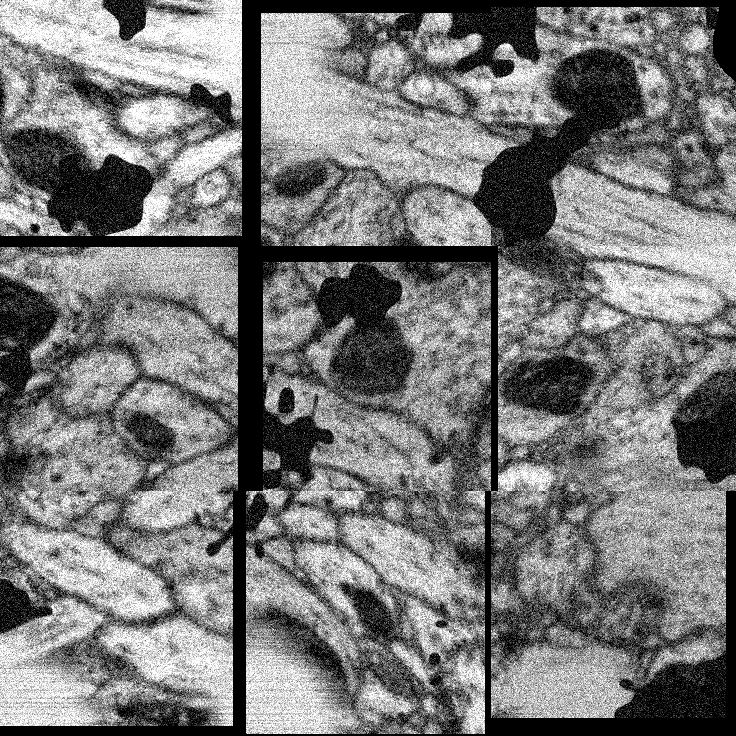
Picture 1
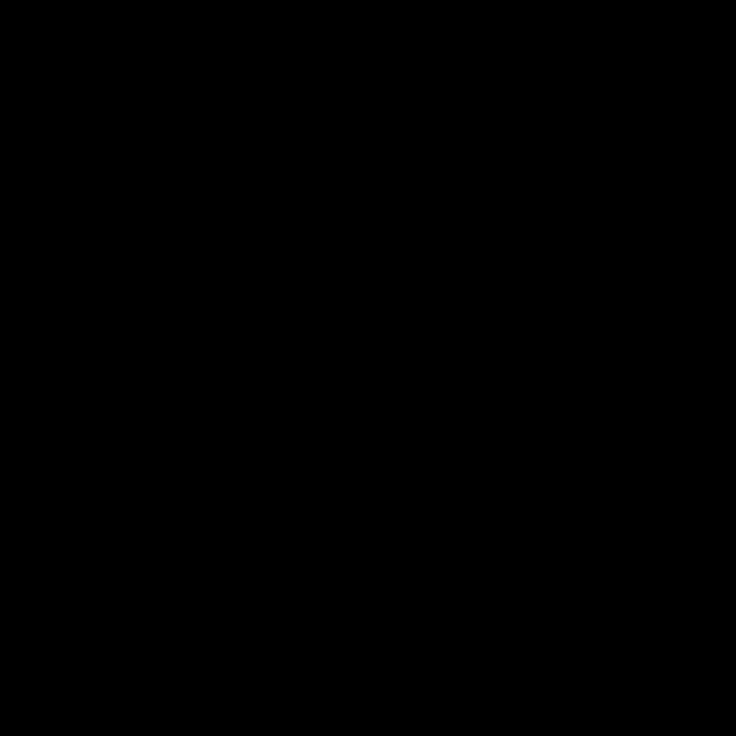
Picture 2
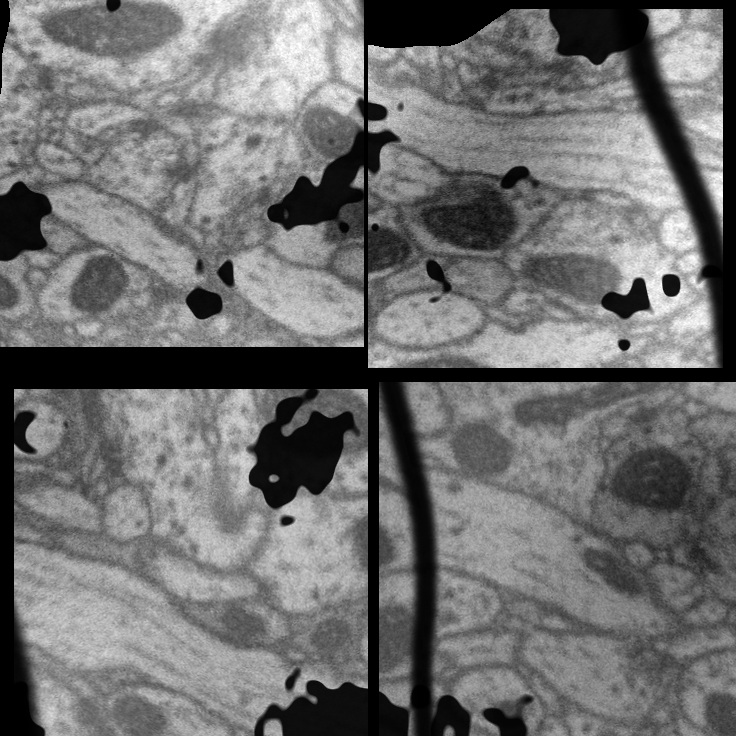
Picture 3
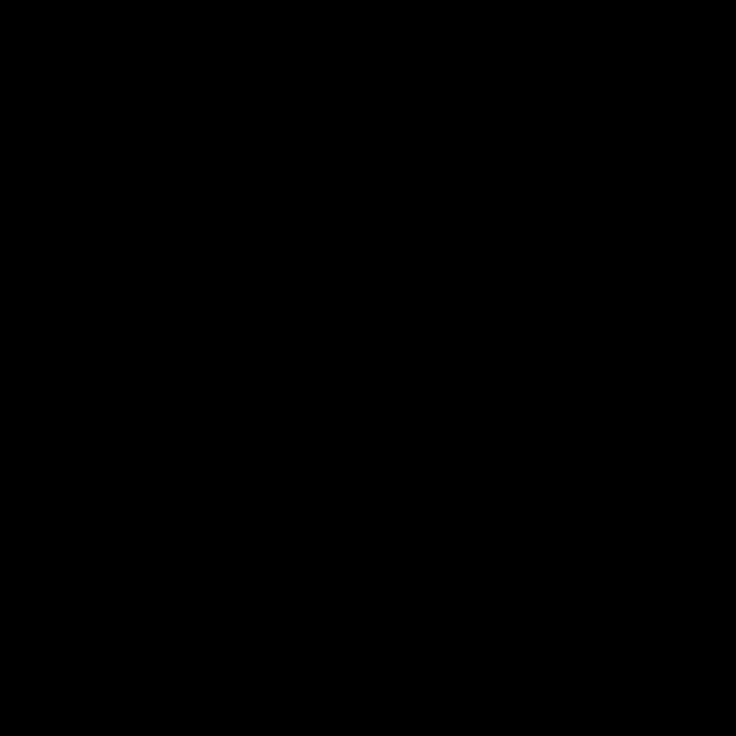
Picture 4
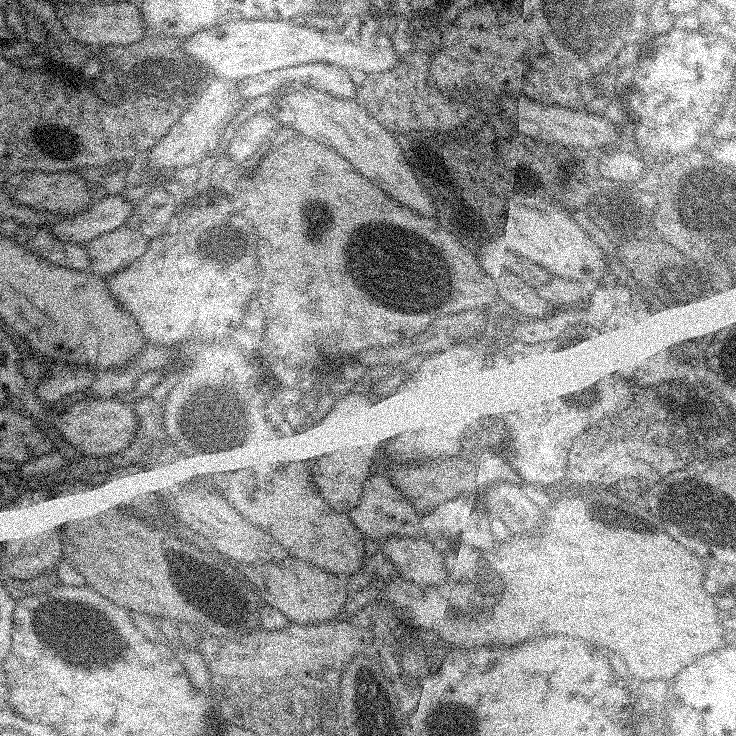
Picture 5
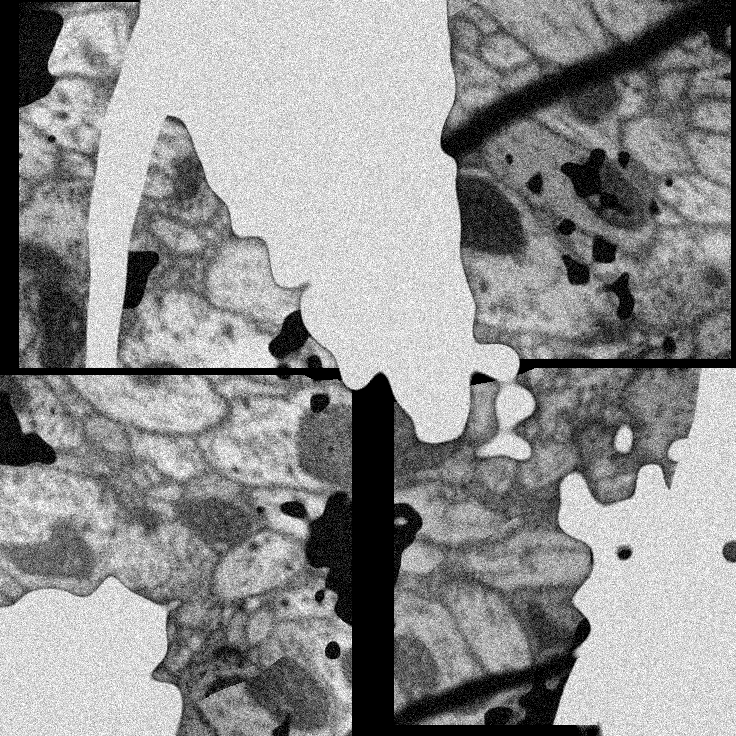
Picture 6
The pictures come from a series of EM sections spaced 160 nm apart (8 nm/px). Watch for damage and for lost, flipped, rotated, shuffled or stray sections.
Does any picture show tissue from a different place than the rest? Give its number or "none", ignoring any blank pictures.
none

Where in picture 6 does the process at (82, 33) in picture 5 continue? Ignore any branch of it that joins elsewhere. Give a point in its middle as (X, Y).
(182, 459)

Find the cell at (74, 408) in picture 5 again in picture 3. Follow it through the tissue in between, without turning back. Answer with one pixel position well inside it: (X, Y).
(346, 129)

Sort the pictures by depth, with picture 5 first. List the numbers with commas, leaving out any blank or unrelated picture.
5, 6, 1, 3

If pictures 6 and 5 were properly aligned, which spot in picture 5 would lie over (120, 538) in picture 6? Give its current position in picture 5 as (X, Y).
(86, 115)

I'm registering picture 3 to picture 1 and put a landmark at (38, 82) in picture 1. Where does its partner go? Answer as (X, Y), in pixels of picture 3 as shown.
(571, 211)

